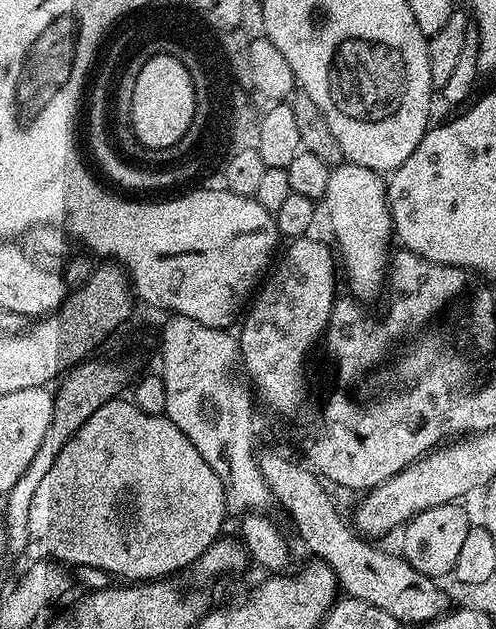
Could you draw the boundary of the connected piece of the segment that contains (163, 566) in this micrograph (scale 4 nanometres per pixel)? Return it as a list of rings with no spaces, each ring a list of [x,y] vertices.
[[[117,397],[102,405],[102,409],[98,409],[94,417],[90,417],[86,425],[82,425],[82,429],[78,429],[78,433],[74,433],[74,437],[66,441],[62,453],[58,453],[54,465],[50,465],[50,473],[42,477],[38,490],[34,493],[34,501],[30,501],[27,554],[59,561],[64,565],[93,566],[108,571],[120,581],[160,581],[165,577],[172,577],[175,571],[180,571],[183,567],[191,568],[200,554],[213,541],[221,538],[220,526],[224,523],[224,515],[226,516],[226,500],[222,481],[218,481],[218,473],[214,473],[214,469],[210,469],[210,465],[202,461],[202,453],[198,453],[198,449],[190,445],[190,437],[186,437],[186,433],[182,433],[182,429],[178,429],[178,425],[174,425],[174,421],[170,421],[167,415],[142,413],[142,409],[138,409],[135,403],[127,398]]]

